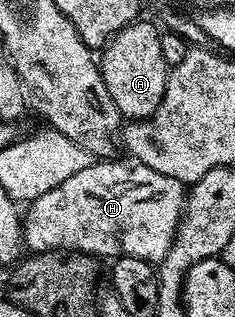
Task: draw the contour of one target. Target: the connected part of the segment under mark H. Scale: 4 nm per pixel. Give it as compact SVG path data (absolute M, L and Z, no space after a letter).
M98 159L29 202L22 235L31 254L79 251L95 258L139 257L157 263L168 255L184 204L183 182L129 160Z

